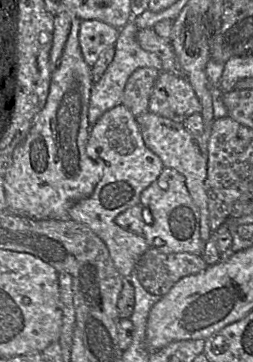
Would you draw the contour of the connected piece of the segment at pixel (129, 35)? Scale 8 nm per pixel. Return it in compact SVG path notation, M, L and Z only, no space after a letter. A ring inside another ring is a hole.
M129 22L119 30L119 37L114 45L114 58L100 79L97 82L93 82L88 106L88 123L90 128L96 124L98 119L106 111L122 104L125 85L128 78L134 71L143 67L151 67L159 70L160 72L163 71L160 58L156 54L142 49L137 42L137 31L137 26L132 22Z

